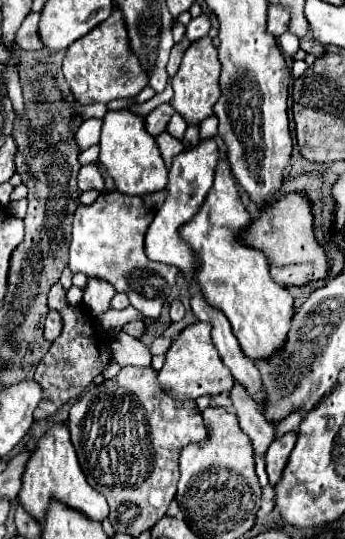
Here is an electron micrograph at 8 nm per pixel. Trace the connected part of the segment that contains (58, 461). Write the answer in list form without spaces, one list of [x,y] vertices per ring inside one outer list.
[[[55,423],[53,427],[47,429],[47,433],[41,435],[41,439],[35,443],[35,449],[29,455],[29,461],[25,463],[25,471],[21,477],[19,501],[25,507],[25,511],[31,513],[37,521],[43,519],[43,507],[49,503],[49,497],[55,497],[65,505],[83,511],[85,515],[89,515],[89,519],[95,519],[95,521],[101,521],[103,517],[107,517],[107,511],[109,511],[103,495],[91,489],[89,483],[85,481],[85,475],[79,467],[77,453],[71,445],[69,429],[65,423]]]

